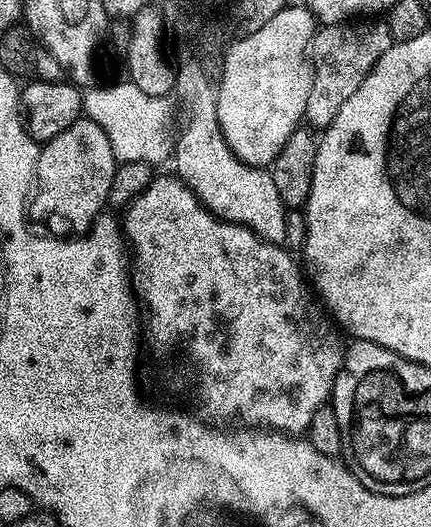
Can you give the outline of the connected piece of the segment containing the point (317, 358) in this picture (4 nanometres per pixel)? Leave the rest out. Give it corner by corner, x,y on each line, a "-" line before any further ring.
178,176
152,177
149,188
145,188
143,194
127,203
121,214
121,225
123,237
133,251
133,290
150,317
151,350
155,350
159,358
167,358
167,374
171,374
171,378
179,378
179,382
191,382
191,390
199,394
199,402
203,402
203,406
207,406
211,414
243,414
255,421
286,426
286,431
292,436
299,436
307,431
317,411
328,405
335,377
343,366
345,342
339,339
340,331
332,315
324,309
320,299
313,293
297,258
295,263
294,256
283,250
287,248
280,243
267,242
247,226
239,222
229,222
226,218
212,213

